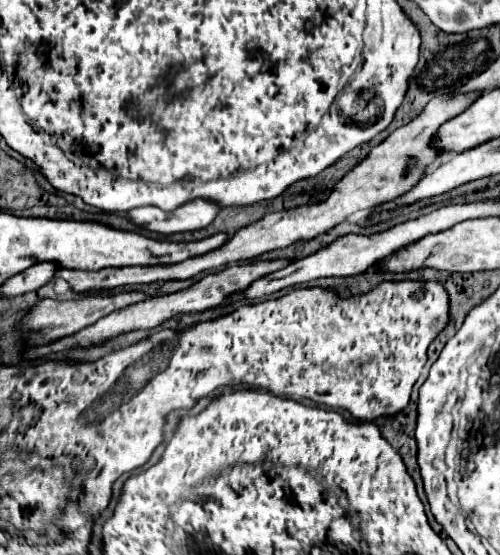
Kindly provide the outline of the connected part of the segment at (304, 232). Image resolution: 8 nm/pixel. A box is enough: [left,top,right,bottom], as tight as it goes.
[54,95,476,295]

